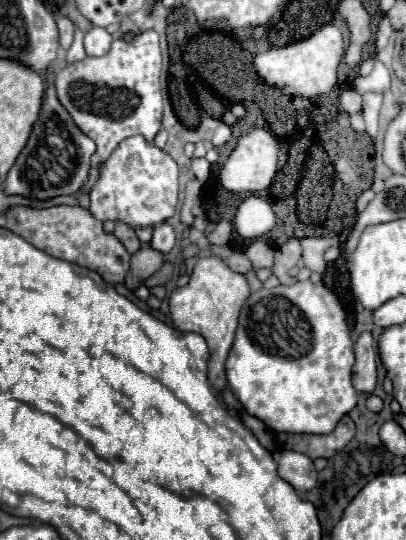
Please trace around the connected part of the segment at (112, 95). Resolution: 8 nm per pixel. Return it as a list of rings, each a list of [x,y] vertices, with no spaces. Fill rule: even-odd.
[[[150,30],[142,32],[134,42],[116,38],[106,56],[86,56],[80,62],[68,64],[56,76],[54,86],[60,104],[70,112],[74,124],[96,142],[96,152],[90,158],[92,170],[100,170],[126,136],[140,134],[152,142],[162,128],[160,62],[162,54],[158,34]],[[82,82],[92,86],[82,86]]]

